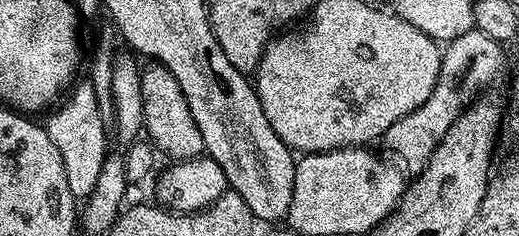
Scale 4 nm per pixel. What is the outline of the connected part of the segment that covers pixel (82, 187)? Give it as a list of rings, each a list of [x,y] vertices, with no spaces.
[[[78,81],[60,104],[61,106],[45,121],[45,127],[51,142],[59,148],[59,154],[63,156],[67,182],[73,196],[83,200],[95,188],[96,179],[99,178],[107,155],[99,100],[91,83]]]

